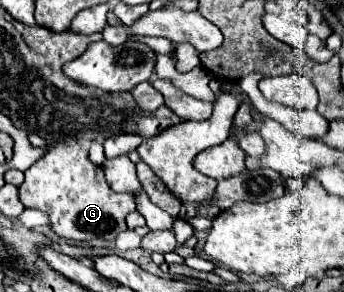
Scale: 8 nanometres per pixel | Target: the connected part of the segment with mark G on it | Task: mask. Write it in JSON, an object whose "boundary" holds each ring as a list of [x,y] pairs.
{"boundary":[[[90,141],[51,143],[51,150],[25,170],[25,180],[19,186],[19,198],[25,208],[47,212],[51,228],[67,240],[115,240],[119,232],[127,230],[125,216],[135,210],[135,200],[131,194],[119,194],[107,186],[103,168],[89,160]]]}

